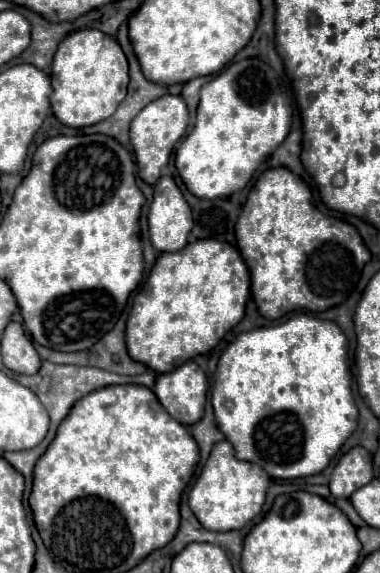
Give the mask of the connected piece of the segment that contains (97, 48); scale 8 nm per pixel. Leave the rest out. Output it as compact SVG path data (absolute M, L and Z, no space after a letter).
M77 30L61 40L51 64L51 108L53 114L71 128L91 126L109 118L127 94L129 66L115 38L93 30Z

